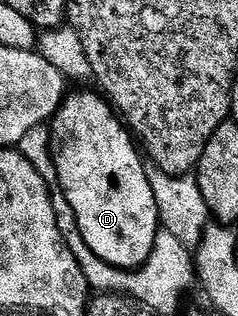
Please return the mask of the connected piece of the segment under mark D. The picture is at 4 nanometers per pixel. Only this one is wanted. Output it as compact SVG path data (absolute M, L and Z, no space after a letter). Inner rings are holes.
M69 92L65 96L64 104L50 122L52 158L58 171L58 183L62 191L66 191L66 203L70 203L74 211L86 247L90 247L98 259L114 267L137 269L150 259L154 239L161 230L158 203L147 179L145 158L133 134L116 109L99 92L96 93Z

